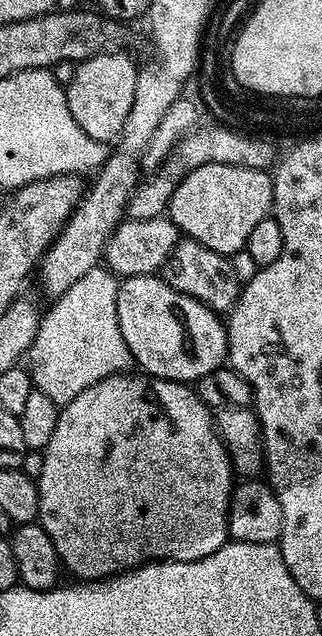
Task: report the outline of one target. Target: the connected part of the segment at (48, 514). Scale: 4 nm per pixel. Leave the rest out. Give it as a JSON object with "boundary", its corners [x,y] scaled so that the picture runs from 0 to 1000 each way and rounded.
{"boundary":[[[401,582],[370,591],[317,594],[280,607],[280,613],[255,613],[242,626],[186,642],[186,656],[158,684],[152,698],[130,708],[130,752],[112,756],[118,770],[118,796],[124,810],[118,822],[137,829],[143,840],[168,852],[168,865],[186,874],[189,888],[227,899],[227,907],[252,914],[326,912],[332,906],[363,906],[373,899],[398,899],[450,884],[488,881],[612,881],[665,871],[696,855],[711,854],[708,797],[720,788],[727,744],[708,709],[671,678],[661,643],[646,642],[615,626],[606,608],[553,597],[519,597],[457,588],[425,588]]]}

